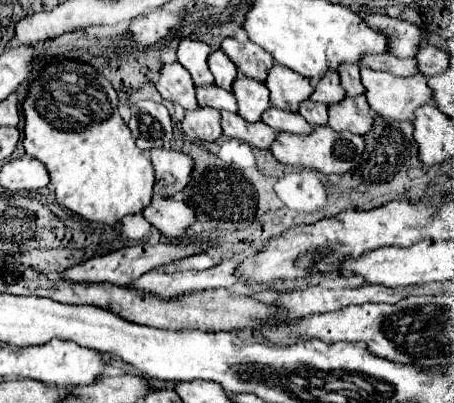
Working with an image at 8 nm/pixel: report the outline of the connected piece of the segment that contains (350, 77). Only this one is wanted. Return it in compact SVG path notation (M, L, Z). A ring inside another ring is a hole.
M344 63L344 67L340 67L338 75L340 75L340 83L346 89L348 97L356 97L356 95L362 95L366 91L364 85L360 83L360 67Z

